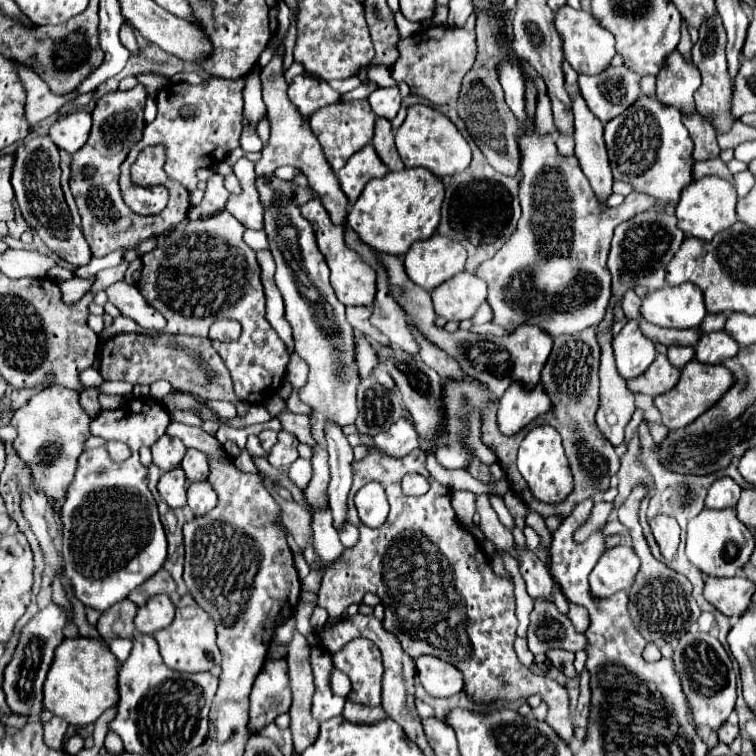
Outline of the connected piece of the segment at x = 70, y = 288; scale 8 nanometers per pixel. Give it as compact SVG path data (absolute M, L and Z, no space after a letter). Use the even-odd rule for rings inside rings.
M70 278L70 280L64 280L64 282L58 282L60 286L60 292L62 292L62 298L66 304L72 304L72 302L78 302L86 292L88 288L94 284L94 278Z

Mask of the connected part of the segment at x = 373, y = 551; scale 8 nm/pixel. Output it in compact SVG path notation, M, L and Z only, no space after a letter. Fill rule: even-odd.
M422 448L412 450L404 458L388 458L382 454L370 452L364 460L354 462L354 484L348 496L348 522L358 526L360 530L360 542L354 548L344 550L344 554L330 564L328 572L324 574L322 586L318 590L317 603L324 608L329 617L341 617L345 609L351 604L362 603L364 594L372 592L378 594L378 598L384 604L384 628L394 634L404 652L412 656L414 660L430 654L444 662L454 664L464 674L464 692L474 702L492 702L492 700L508 700L514 702L522 696L540 694L542 700L548 704L546 723L554 729L556 734L562 736L566 744L574 738L574 718L570 712L568 692L558 682L550 680L548 676L534 676L516 656L514 652L514 640L516 640L516 602L514 602L514 584L512 580L498 576L492 572L488 556L482 552L480 542L464 530L454 514L454 508L450 506L450 490L438 484L424 466L426 454ZM408 470L416 470L422 476L430 480L430 490L424 496L404 496L400 488L400 480ZM378 480L388 496L390 502L390 514L388 520L380 528L368 528L362 524L362 520L356 514L354 506L354 494L368 482Z

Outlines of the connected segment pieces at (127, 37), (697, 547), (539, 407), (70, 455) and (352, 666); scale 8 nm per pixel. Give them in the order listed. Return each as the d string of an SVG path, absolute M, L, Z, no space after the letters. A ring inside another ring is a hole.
M124 20L124 24L122 24L122 28L120 28L120 40L122 40L122 44L134 54L134 52L138 52L138 46L136 46L136 38L134 38L134 28Z
M734 508L724 510L702 510L692 522L688 522L686 538L686 556L690 562L708 576L736 576L742 572L742 566L750 560L754 550L752 532L738 522Z
M512 384L502 396L502 406L498 406L500 432L518 434L532 418L538 418L550 408L552 402L540 384L534 390L522 390L520 384Z
M48 386L40 390L28 400L28 404L18 408L10 420L10 424L18 432L14 440L14 450L28 464L36 492L44 494L54 504L56 518L64 502L68 482L72 482L74 478L76 460L84 452L84 442L90 436L88 420L90 416L78 402L78 392L64 386Z
M356 638L356 640L348 642L348 646L344 646L342 652L332 654L332 662L338 670L342 670L352 680L352 692L348 696L352 702L360 702L366 706L380 706L384 668L378 648L372 648L372 644L368 640Z

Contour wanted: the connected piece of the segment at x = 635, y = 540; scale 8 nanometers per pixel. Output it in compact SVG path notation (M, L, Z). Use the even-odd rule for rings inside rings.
M636 486L634 492L630 494L630 498L618 508L618 520L628 528L630 536L632 536L632 548L634 552L640 556L642 566L640 572L636 576L636 582L632 584L630 592L628 592L628 612L630 618L634 622L634 626L638 628L638 632L644 636L646 642L678 642L678 638L686 632L690 632L700 616L700 608L696 604L696 600L692 598L692 584L688 582L688 578L684 578L682 574L674 572L672 568L668 568L666 564L658 562L648 548L648 542L642 534L642 528L638 524L638 504L640 498L646 496L646 488L644 486Z

